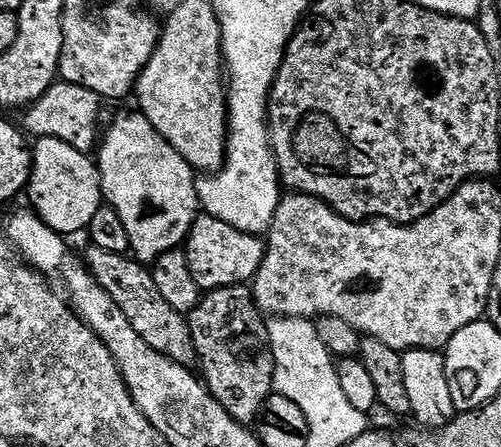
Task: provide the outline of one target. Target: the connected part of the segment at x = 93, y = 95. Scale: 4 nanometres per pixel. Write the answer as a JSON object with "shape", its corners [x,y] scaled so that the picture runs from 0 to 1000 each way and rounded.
{"shape":[[[112,179],[96,197],[96,206],[80,215],[80,224],[72,224],[42,248],[40,282],[54,302],[70,311],[128,313],[128,322],[144,322],[144,331],[152,331],[164,345],[180,345],[194,338],[200,327],[196,280],[204,273],[204,237],[208,237],[208,221],[192,206],[160,188]]]}

